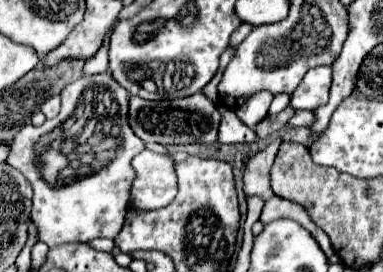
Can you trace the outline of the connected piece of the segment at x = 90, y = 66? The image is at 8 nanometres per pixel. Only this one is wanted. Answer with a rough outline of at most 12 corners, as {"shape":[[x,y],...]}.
{"shape":[[116,23],[109,29],[101,49],[85,61],[83,71],[95,75],[108,71],[110,36]]}

